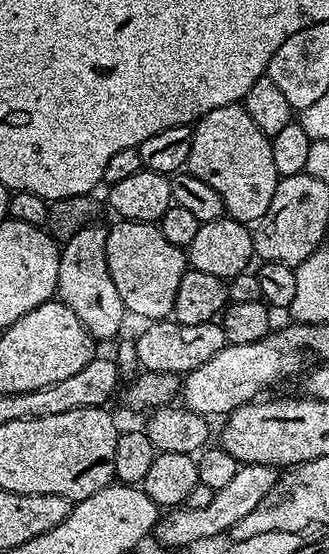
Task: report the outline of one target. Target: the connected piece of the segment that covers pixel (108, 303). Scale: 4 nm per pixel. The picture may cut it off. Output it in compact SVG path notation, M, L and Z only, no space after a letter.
M93 226L86 230L78 230L74 238L63 241L58 262L58 282L56 296L63 304L70 306L82 322L93 341L115 341L121 335L120 327L125 314L122 294L118 294L118 286L110 278L110 266L106 262L106 238L108 228Z

